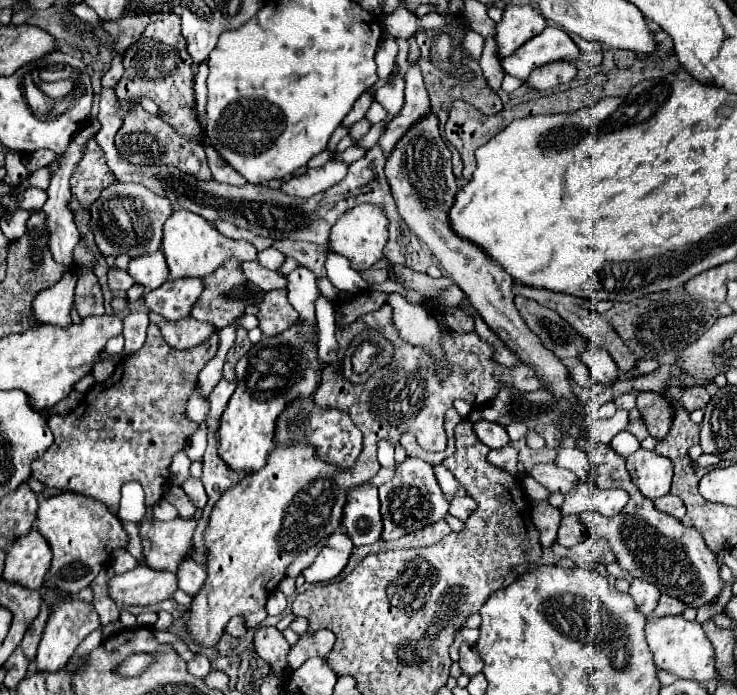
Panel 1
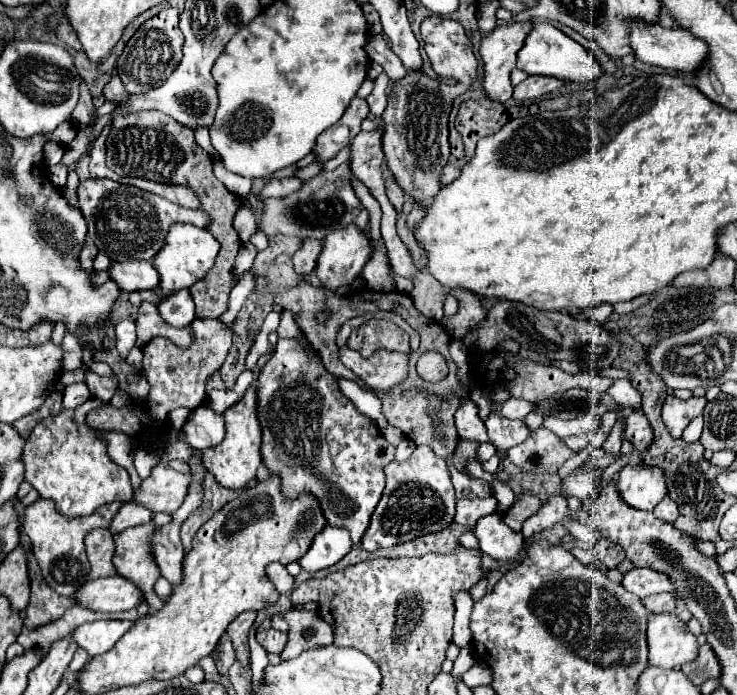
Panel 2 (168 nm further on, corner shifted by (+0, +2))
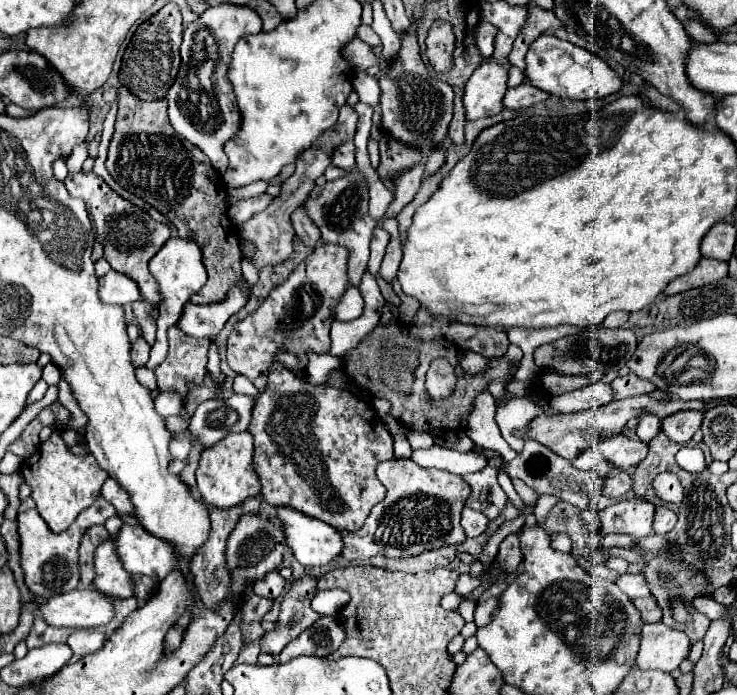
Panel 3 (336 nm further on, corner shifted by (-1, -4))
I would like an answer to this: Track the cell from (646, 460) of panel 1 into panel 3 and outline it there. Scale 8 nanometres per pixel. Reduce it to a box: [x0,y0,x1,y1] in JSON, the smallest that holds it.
[599,498,655,538]

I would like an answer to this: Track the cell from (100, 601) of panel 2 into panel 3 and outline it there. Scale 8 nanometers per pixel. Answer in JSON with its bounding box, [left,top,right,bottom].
[39,588,115,628]

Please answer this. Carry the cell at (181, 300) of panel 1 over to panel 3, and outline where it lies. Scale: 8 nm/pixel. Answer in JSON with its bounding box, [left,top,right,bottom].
[177,284,249,338]

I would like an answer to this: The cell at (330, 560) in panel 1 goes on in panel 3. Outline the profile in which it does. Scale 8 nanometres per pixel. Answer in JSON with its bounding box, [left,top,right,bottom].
[277,508,343,566]

